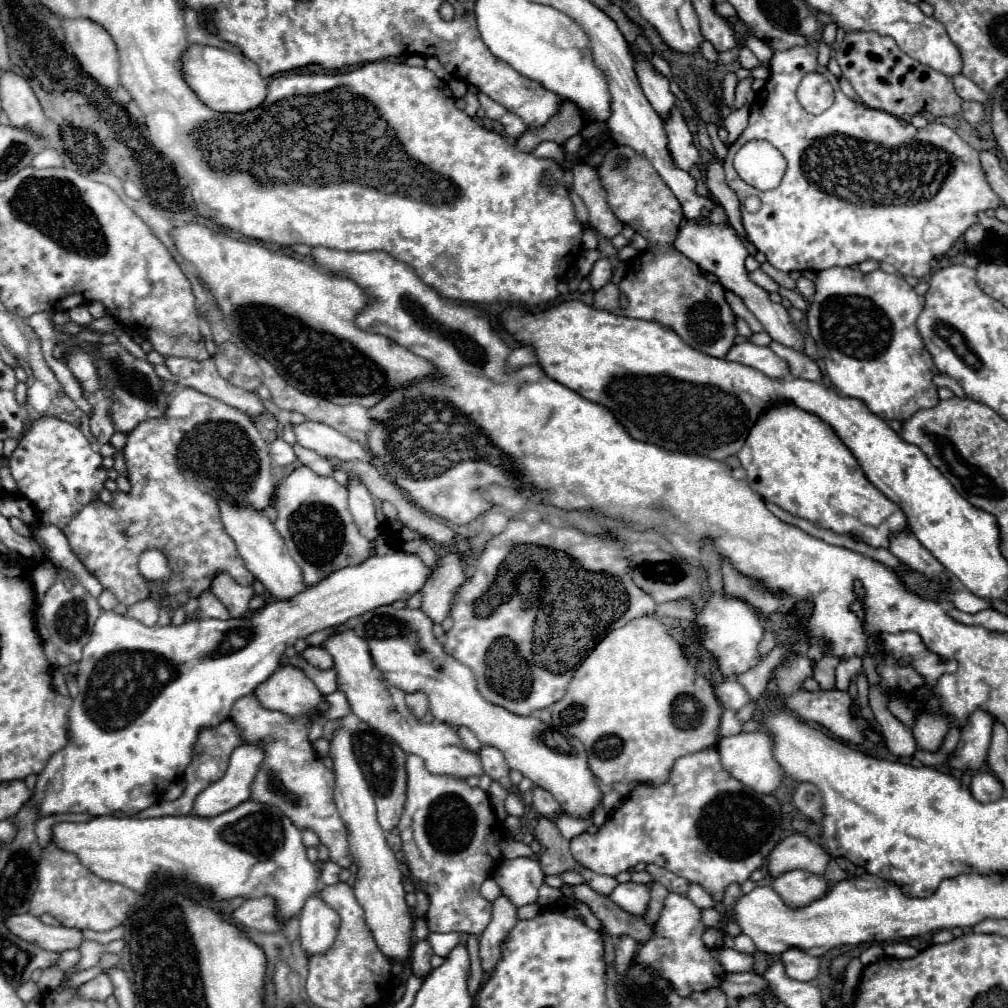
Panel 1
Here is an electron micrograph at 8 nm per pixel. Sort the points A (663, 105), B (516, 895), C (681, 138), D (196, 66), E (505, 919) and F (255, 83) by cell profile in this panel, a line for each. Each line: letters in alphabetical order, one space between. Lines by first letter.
A
B
C
D F
E

